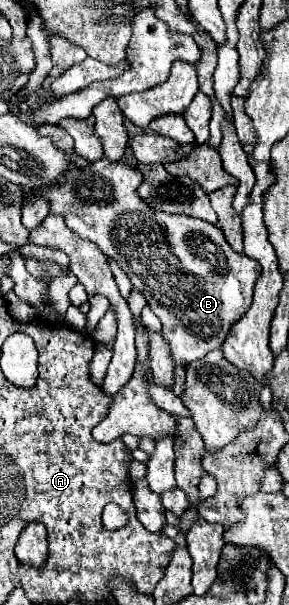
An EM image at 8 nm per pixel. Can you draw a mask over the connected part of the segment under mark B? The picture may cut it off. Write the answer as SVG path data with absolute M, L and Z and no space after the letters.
M101 158L85 168L73 166L65 176L65 184L47 188L41 192L41 196L49 198L49 212L63 216L67 228L81 238L95 242L105 256L111 256L119 264L119 268L129 276L131 284L145 296L155 316L163 322L163 338L171 344L175 362L189 364L207 352L221 348L231 324L235 324L249 310L253 286L261 274L261 266L253 258L233 252L219 226L199 218L149 208L149 204L145 204L145 200L141 200L137 194L141 180L143 176L137 166Z

